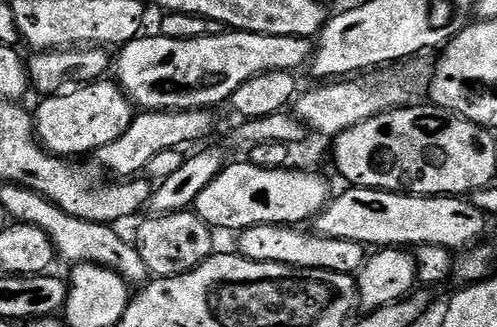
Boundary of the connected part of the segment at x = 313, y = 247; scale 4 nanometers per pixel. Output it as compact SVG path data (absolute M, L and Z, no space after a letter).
M281 224L249 227L239 236L239 254L263 263L288 264L296 268L326 269L346 274L357 274L367 259L365 244L345 239L330 239L314 233Z

